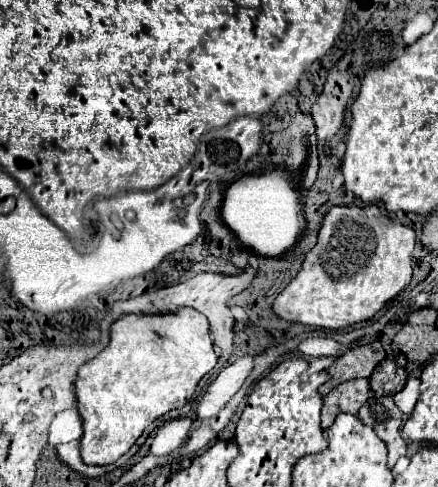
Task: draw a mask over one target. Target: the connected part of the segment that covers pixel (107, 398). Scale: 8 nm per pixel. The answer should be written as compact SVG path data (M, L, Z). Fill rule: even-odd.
M183 307L167 315L123 315L111 327L111 341L93 361L85 363L75 381L77 411L83 419L81 459L87 465L115 463L141 437L145 427L171 409L183 407L195 393L197 383L217 365L209 321L199 311Z

